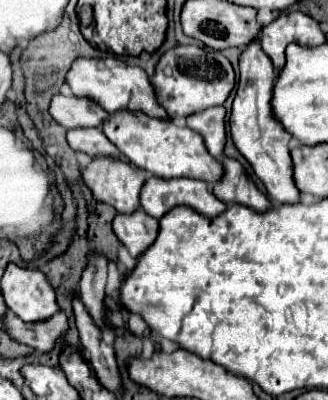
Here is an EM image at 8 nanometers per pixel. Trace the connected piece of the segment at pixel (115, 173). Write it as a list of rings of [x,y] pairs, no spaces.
[[[92,156],[92,162],[80,168],[80,172],[94,200],[110,204],[124,214],[140,206],[138,194],[146,180],[146,170],[136,168],[132,162],[112,156]]]

